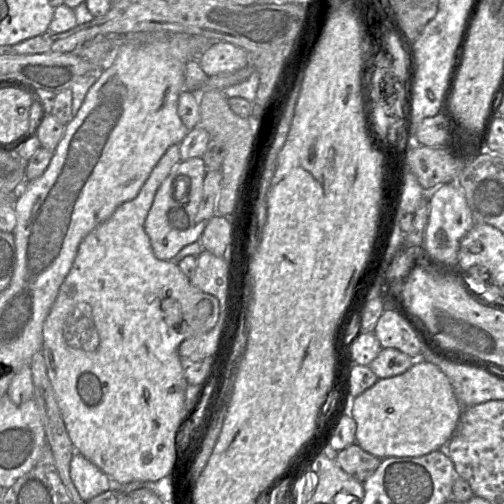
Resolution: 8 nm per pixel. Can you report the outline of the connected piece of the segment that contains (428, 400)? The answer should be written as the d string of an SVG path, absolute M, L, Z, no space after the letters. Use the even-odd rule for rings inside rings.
M422 359L404 373L378 379L377 382L354 398L351 417L356 422L356 443L366 452L380 459L387 457L418 457L439 450L453 435L463 405L455 395L449 378L433 363Z

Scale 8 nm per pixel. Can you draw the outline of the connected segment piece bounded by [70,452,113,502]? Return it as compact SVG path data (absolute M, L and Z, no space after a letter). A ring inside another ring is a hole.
M79 452L73 454L70 475L85 502L112 489L111 478Z

